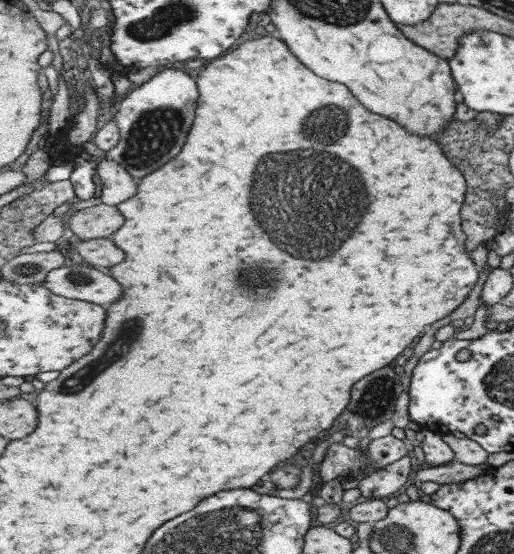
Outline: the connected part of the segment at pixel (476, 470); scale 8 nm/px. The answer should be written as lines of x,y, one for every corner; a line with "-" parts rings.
452,460
442,466
431,466
429,469
417,471
415,480
420,483
433,482
439,486
449,483
460,483
484,475
488,468
487,463
481,465
463,465
463,463
457,463

